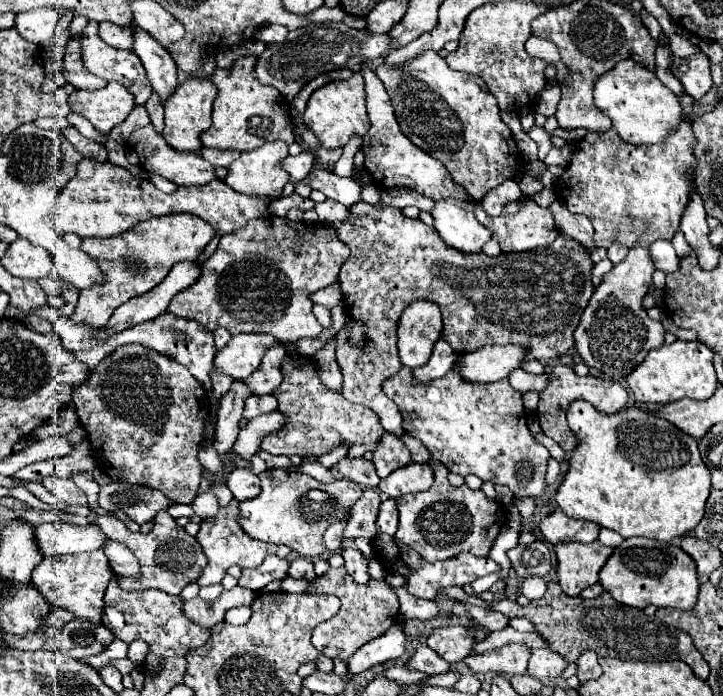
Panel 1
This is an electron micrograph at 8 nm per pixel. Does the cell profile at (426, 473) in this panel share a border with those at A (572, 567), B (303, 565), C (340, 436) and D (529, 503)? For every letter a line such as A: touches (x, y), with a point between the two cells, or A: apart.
A: apart
B: apart
C: apart
D: apart

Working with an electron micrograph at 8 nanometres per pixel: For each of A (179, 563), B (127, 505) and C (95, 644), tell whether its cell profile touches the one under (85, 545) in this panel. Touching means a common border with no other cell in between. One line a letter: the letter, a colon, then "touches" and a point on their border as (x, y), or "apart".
A: touches (101, 530)
B: apart
C: apart

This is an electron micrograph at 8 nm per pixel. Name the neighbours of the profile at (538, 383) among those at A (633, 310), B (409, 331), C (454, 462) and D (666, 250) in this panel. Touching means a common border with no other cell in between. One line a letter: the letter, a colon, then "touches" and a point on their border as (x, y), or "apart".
A: apart
B: apart
C: touches (512, 386)
D: apart

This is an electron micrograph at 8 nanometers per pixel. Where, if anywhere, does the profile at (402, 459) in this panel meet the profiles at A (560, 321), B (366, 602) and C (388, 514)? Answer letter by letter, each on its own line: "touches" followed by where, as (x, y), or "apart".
A: touches (392, 433)
B: apart
C: apart

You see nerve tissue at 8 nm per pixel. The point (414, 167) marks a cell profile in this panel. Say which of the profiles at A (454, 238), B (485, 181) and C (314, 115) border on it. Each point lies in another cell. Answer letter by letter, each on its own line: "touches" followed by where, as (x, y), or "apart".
A: touches (452, 197)
B: touches (414, 143)
C: touches (365, 102)

